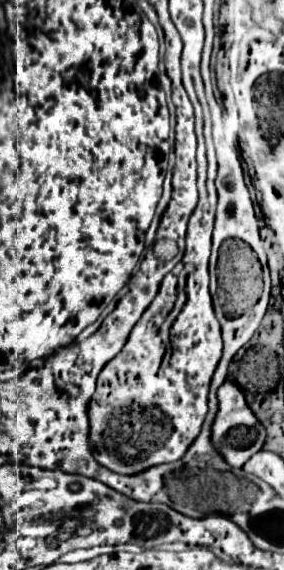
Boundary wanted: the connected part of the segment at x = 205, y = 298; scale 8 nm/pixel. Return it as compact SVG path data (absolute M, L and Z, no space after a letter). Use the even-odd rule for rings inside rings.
M195 267L195 271L187 277L189 299L170 329L175 351L167 370L159 375L159 367L165 355L165 345L159 339L159 329L171 311L169 307L175 305L177 277L179 273L175 273L173 269L163 279L159 295L131 331L123 351L113 357L99 373L97 391L93 393L87 407L89 443L93 457L103 467L119 475L135 475L153 465L161 465L163 445L167 445L165 453L181 453L179 457L183 457L187 445L191 445L191 441L195 441L195 437L201 433L209 409L209 385L221 359L223 341L221 325L211 305L209 273L203 275L201 267ZM155 431L157 439L161 439L163 445L155 445Z

